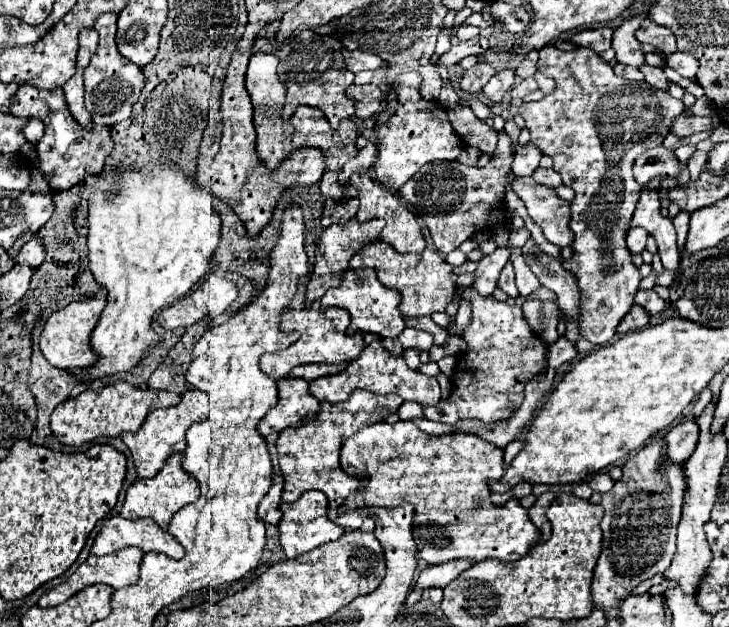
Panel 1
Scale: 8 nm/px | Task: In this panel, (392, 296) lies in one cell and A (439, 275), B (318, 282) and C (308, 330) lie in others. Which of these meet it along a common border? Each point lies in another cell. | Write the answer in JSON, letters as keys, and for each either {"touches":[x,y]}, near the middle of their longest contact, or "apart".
{"A":{"touches":[387,287]},"B":{"touches":[335,286]},"C":{"touches":[349,324]}}

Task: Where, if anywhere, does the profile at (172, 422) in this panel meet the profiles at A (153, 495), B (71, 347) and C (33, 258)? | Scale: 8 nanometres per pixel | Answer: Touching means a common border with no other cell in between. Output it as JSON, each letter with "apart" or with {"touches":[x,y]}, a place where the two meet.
{"A":{"touches":[162,467]},"B":"apart","C":"apart"}

